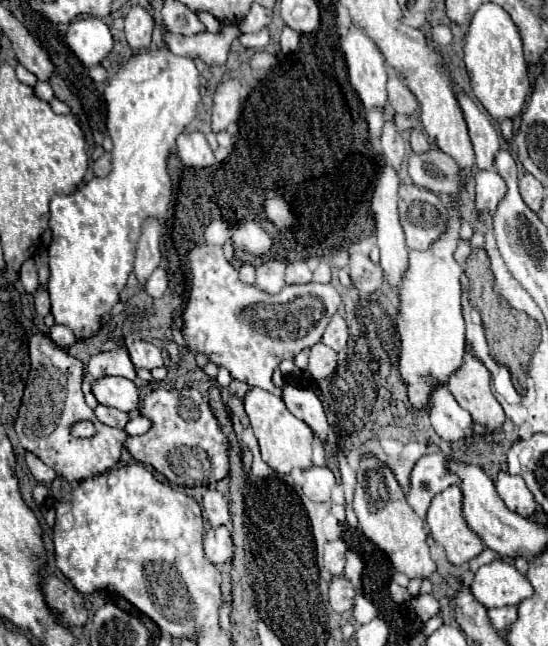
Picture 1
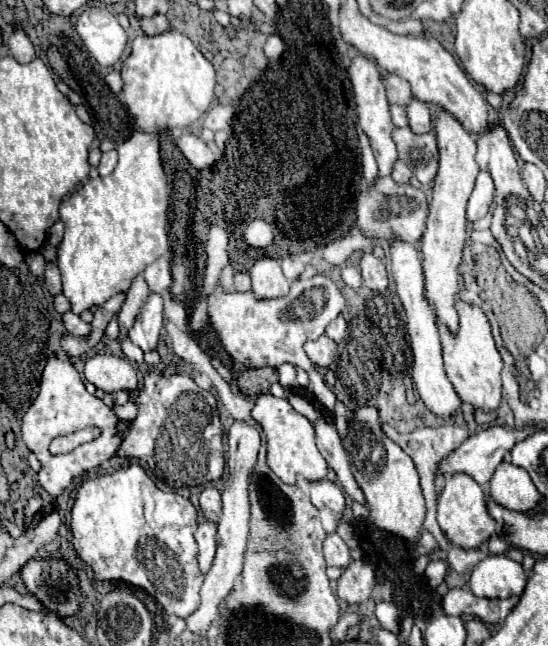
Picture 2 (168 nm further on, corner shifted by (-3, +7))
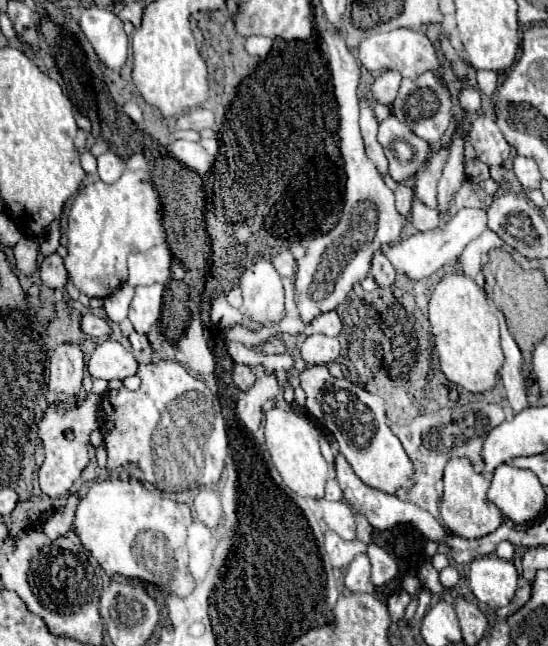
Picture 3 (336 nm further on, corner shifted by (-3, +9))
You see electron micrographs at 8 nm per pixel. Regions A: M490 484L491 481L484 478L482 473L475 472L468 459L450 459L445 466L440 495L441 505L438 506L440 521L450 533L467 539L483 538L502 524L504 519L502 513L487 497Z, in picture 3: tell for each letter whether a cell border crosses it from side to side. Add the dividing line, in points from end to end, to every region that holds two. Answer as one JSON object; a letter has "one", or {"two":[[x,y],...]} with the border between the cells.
{"A":"one"}

